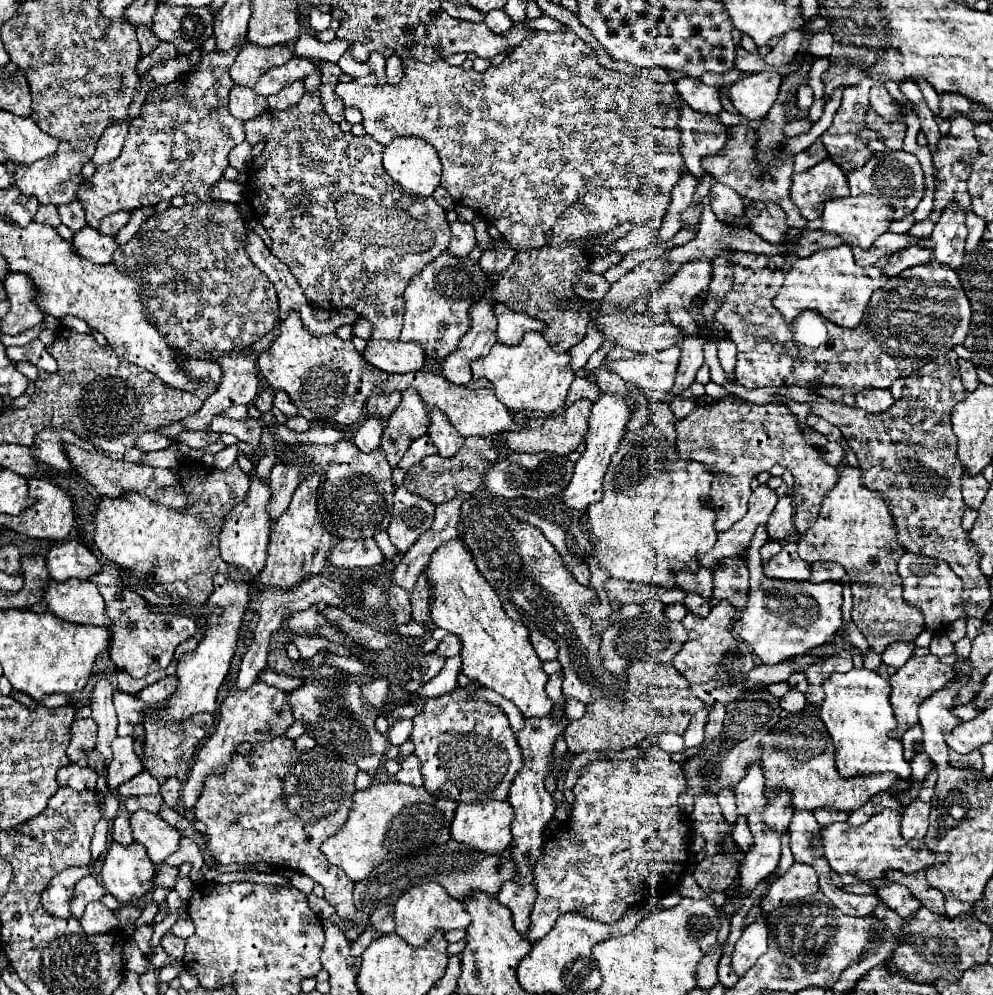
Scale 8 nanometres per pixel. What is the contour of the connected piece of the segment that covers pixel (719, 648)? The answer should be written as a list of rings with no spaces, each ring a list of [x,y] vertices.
[[[720,600],[718,604],[712,606],[710,614],[706,618],[698,614],[688,614],[682,624],[688,632],[688,640],[684,642],[682,650],[674,656],[674,666],[676,670],[686,676],[688,682],[692,684],[702,684],[708,680],[720,680],[724,684],[730,684],[732,680],[742,680],[748,670],[754,668],[754,658],[752,654],[742,654],[738,650],[738,640],[732,634],[732,622],[734,622],[734,606],[728,600]]]

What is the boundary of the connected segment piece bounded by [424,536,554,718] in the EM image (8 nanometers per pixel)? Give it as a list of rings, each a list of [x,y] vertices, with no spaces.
[[[456,536],[434,550],[424,568],[424,576],[432,590],[430,618],[434,626],[456,634],[462,644],[462,674],[478,680],[484,688],[496,690],[506,700],[512,700],[526,718],[548,716],[554,706],[546,694],[548,674],[542,670],[542,662],[536,658],[528,640],[528,628],[516,624],[504,608],[500,608],[496,590],[480,576],[464,540]]]

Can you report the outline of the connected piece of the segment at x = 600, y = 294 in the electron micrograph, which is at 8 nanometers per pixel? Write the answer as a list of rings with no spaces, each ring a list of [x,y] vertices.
[[[582,272],[578,278],[576,278],[576,284],[572,284],[572,290],[578,294],[578,296],[588,296],[588,300],[600,300],[608,294],[610,290],[610,284],[606,282],[606,278],[602,274],[594,274],[594,272]]]

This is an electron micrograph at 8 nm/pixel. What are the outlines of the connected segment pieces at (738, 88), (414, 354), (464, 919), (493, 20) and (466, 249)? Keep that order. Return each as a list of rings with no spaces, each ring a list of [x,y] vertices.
[[[758,72],[732,84],[728,96],[742,116],[750,120],[762,120],[772,108],[780,84],[782,76],[778,72]]]
[[[368,340],[366,350],[362,352],[364,360],[384,372],[406,374],[422,370],[426,356],[420,344],[400,342],[400,340]]]
[[[420,884],[412,888],[410,892],[402,894],[394,906],[396,916],[396,934],[400,934],[408,944],[422,946],[436,930],[456,930],[456,928],[468,928],[470,916],[464,912],[464,904],[460,900],[452,900],[444,888],[438,884]]]
[[[492,10],[492,12],[488,12],[484,22],[496,34],[502,34],[502,32],[506,32],[506,30],[512,28],[512,20],[508,20],[508,14],[504,10]]]
[[[452,222],[452,240],[448,246],[448,254],[454,258],[468,258],[468,254],[474,250],[476,240],[474,240],[474,228],[472,224],[462,224],[462,222]]]

